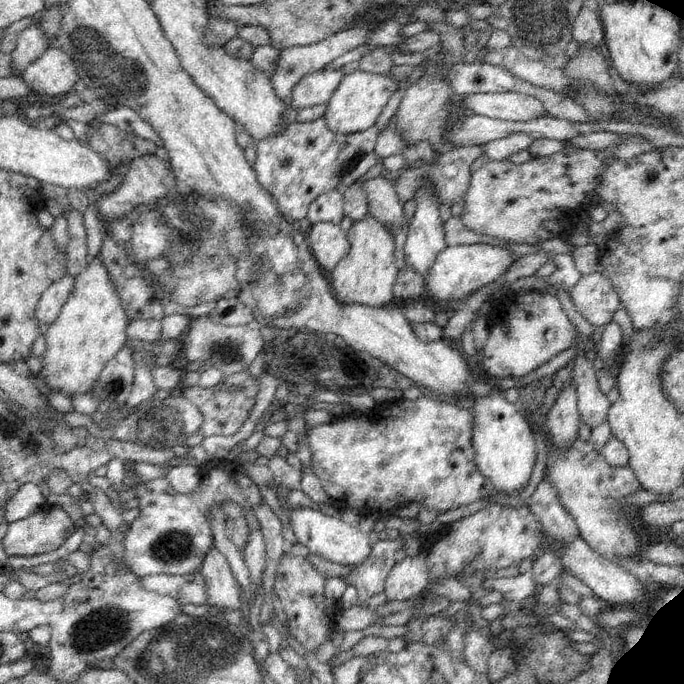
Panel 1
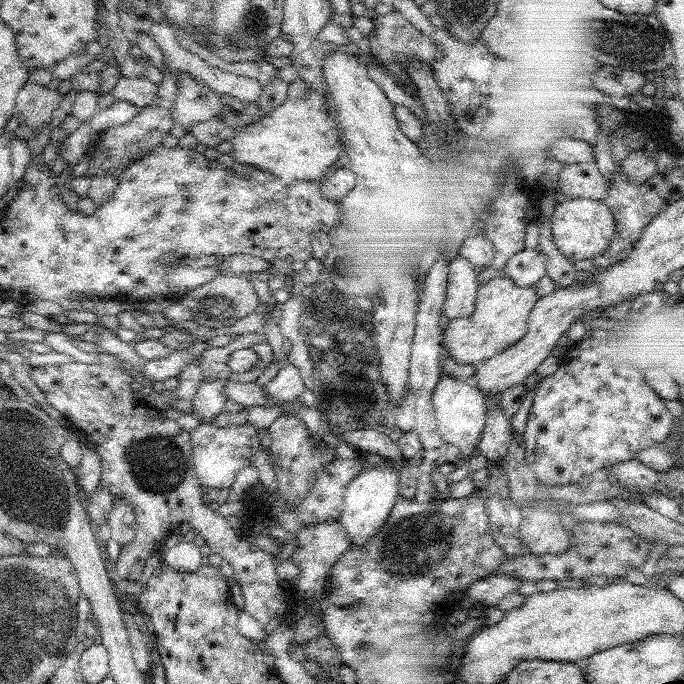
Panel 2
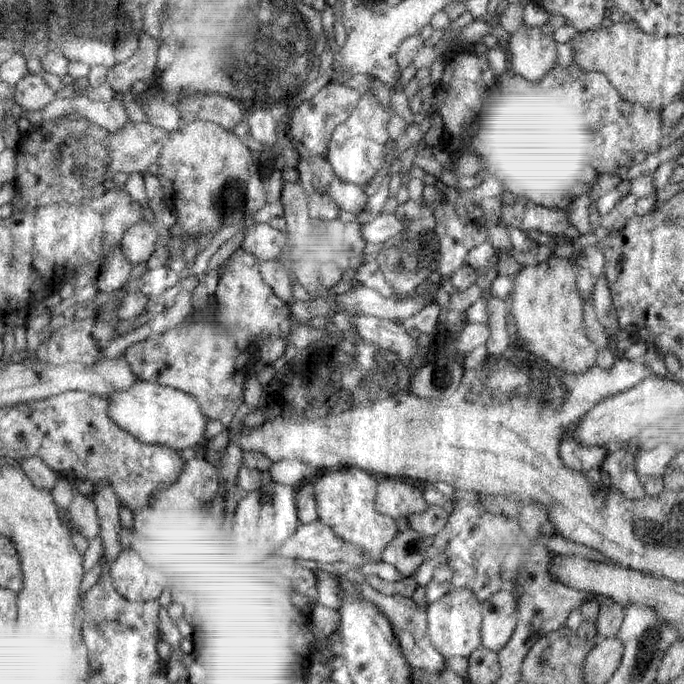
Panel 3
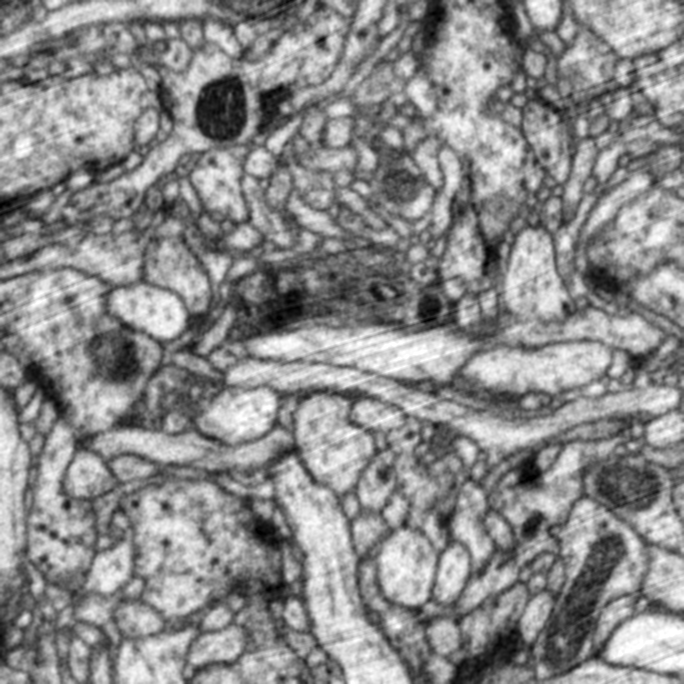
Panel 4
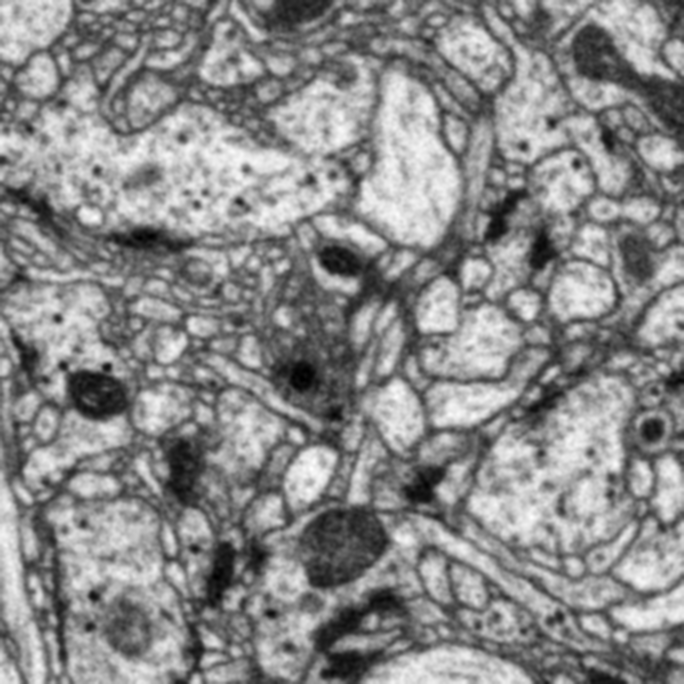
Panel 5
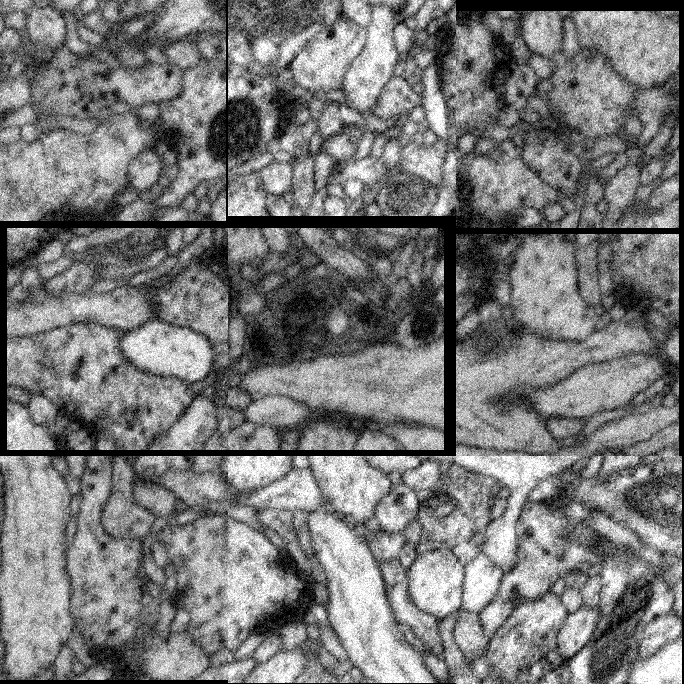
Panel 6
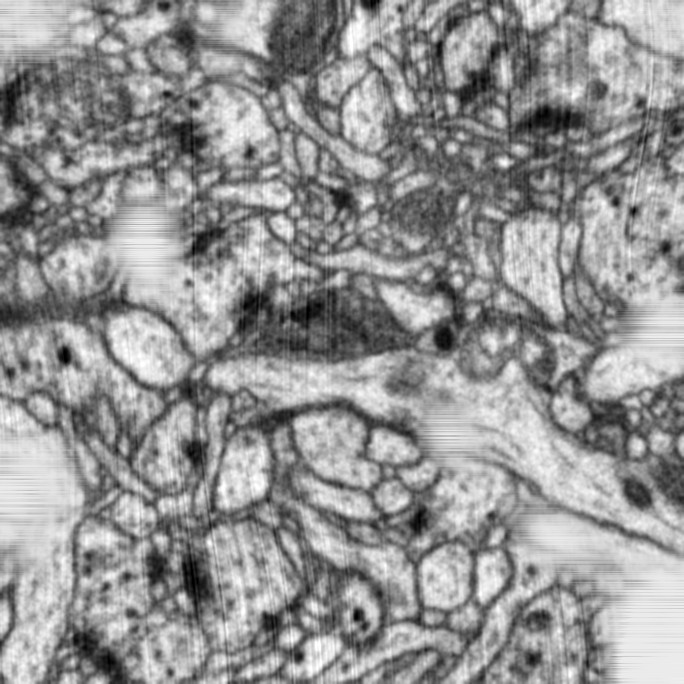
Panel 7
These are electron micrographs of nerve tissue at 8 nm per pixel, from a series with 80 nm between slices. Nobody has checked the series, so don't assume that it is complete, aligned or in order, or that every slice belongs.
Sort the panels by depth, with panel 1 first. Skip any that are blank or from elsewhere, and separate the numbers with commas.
1, 7, 3, 6, 4, 2, 5

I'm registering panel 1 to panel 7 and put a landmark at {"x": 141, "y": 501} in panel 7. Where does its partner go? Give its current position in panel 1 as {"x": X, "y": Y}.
{"x": 582, "y": 309}

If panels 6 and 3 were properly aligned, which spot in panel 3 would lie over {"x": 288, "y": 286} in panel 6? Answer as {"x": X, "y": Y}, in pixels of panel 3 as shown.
{"x": 300, "y": 344}

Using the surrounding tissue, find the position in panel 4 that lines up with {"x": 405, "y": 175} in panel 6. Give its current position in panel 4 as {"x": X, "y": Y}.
{"x": 404, "y": 162}

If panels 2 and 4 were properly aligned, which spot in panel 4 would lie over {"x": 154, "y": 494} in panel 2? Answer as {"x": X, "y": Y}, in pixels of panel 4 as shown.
{"x": 199, "y": 101}

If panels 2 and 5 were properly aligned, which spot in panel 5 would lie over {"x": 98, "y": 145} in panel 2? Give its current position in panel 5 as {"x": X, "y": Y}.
{"x": 137, "y": 80}

